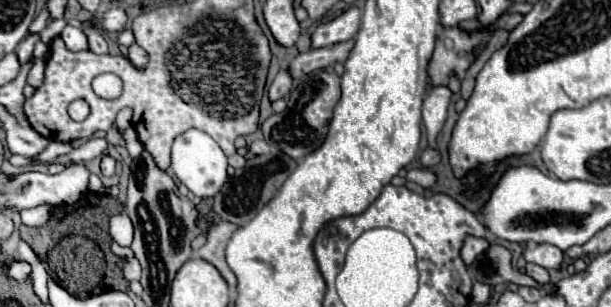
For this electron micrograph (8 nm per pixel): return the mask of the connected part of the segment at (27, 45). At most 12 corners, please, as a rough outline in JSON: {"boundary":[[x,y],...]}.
{"boundary":[[38,34],[26,36],[26,40],[16,48],[20,64],[32,58]]}

